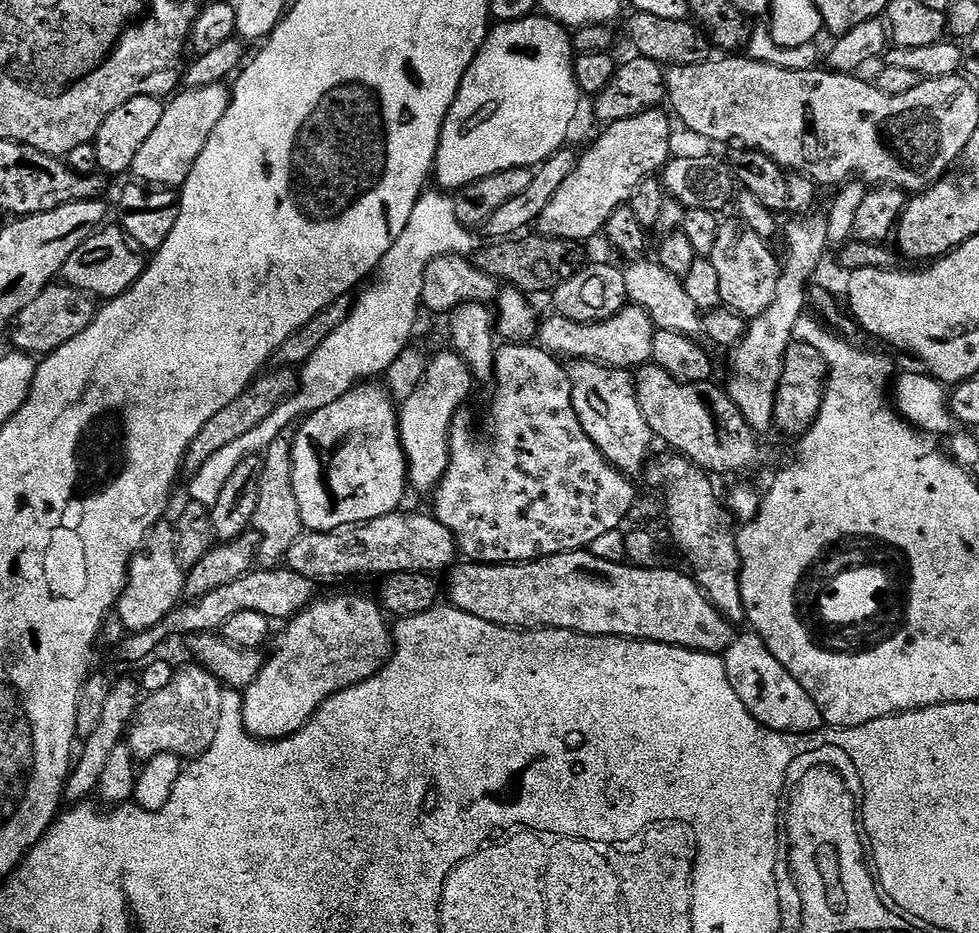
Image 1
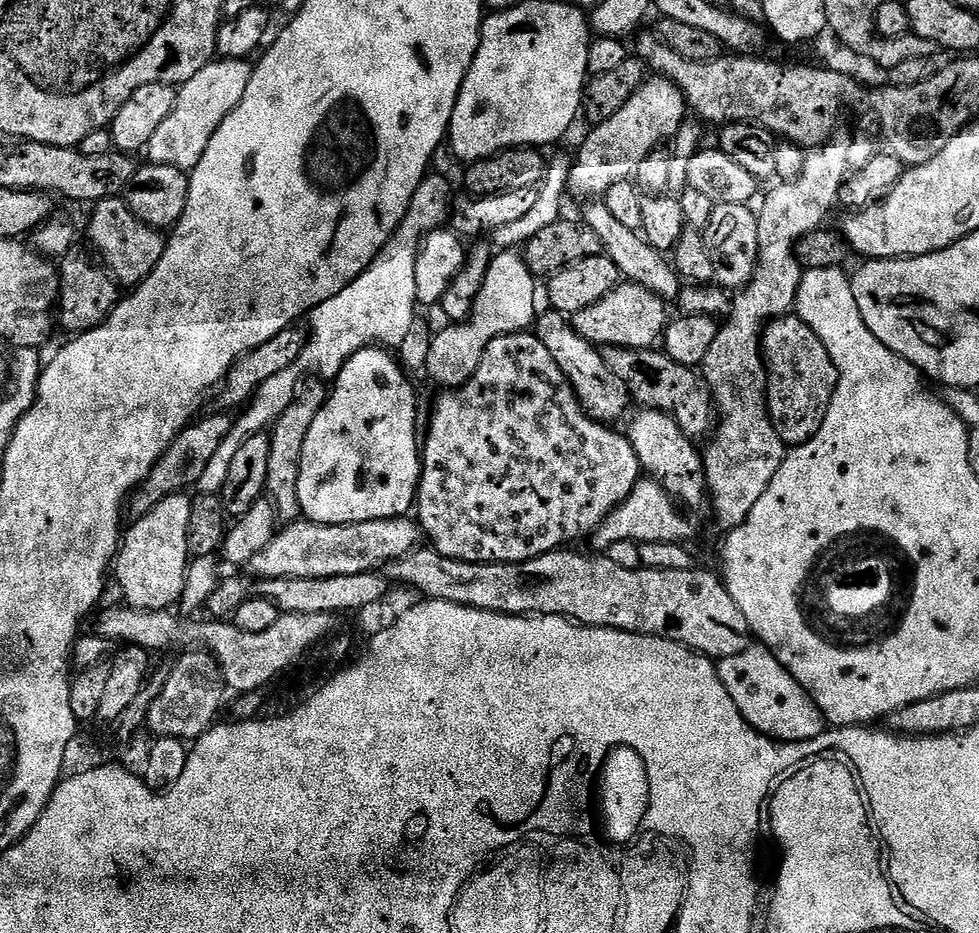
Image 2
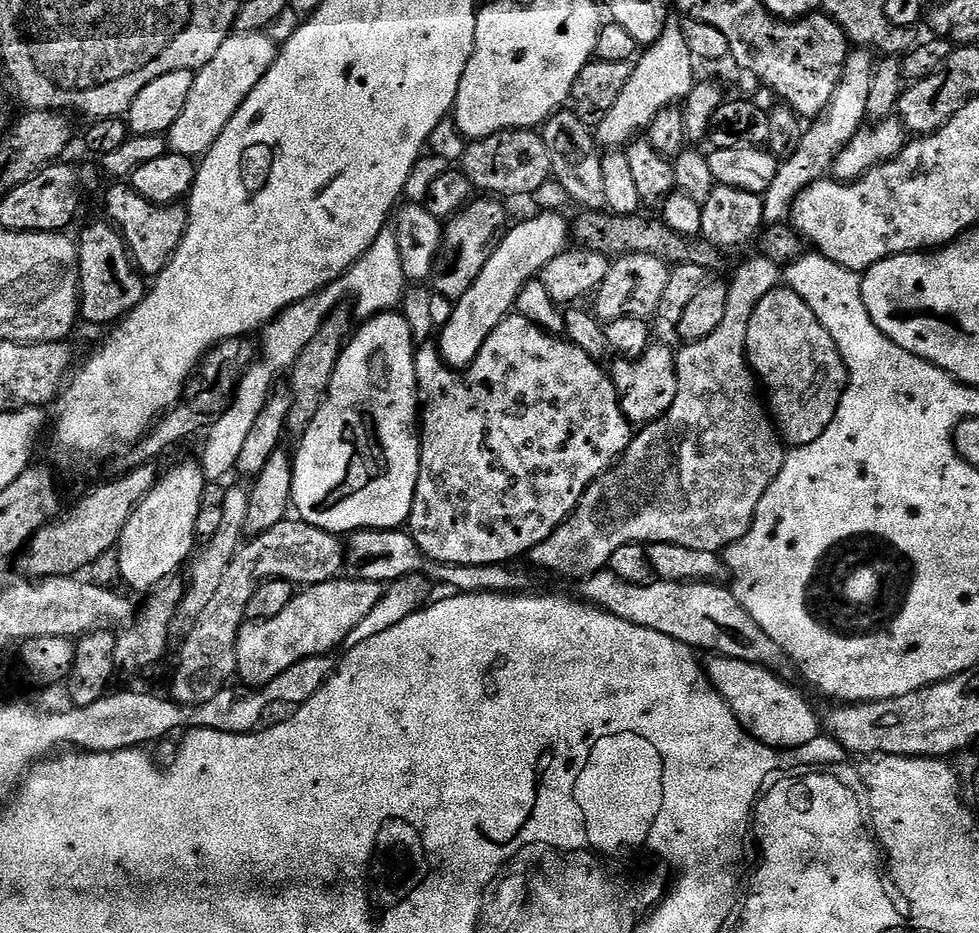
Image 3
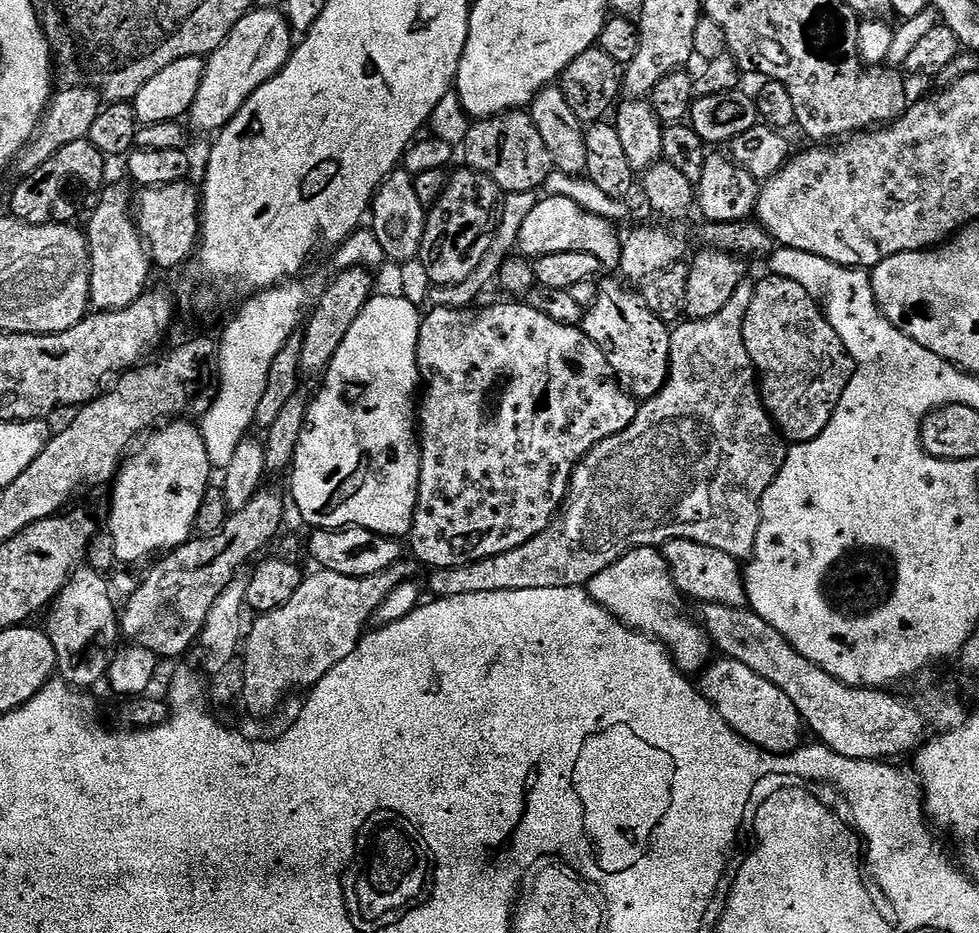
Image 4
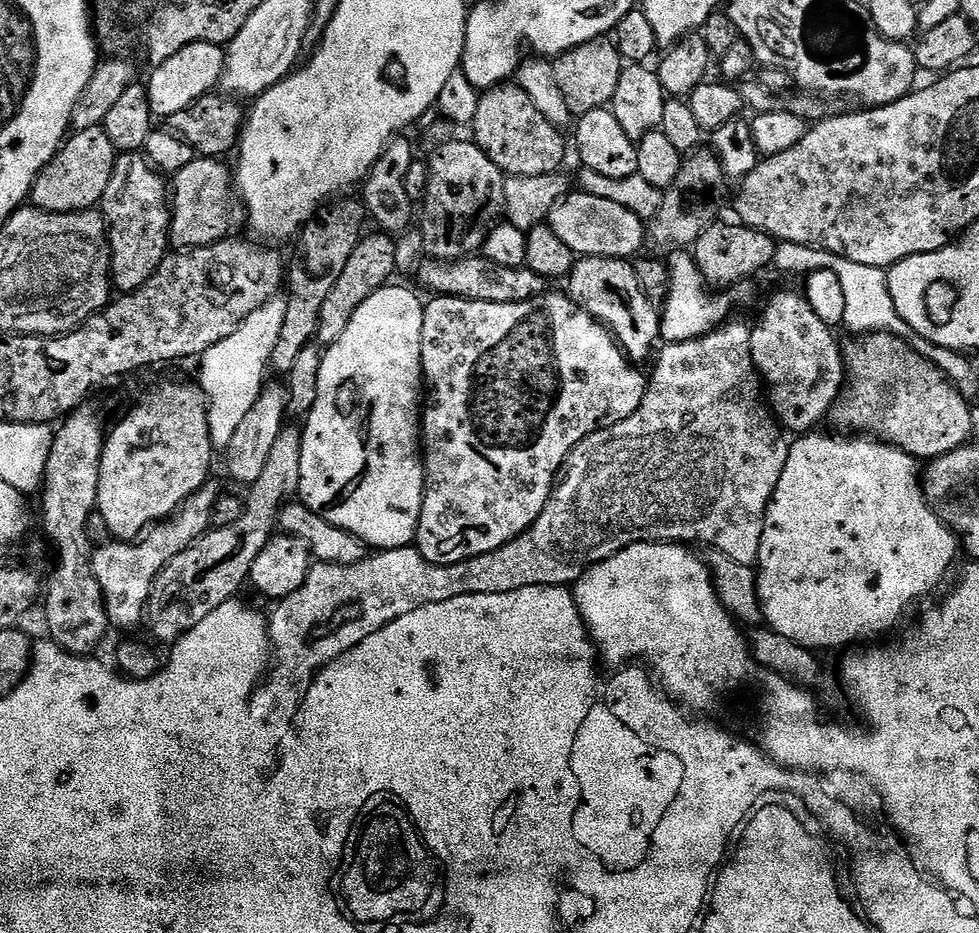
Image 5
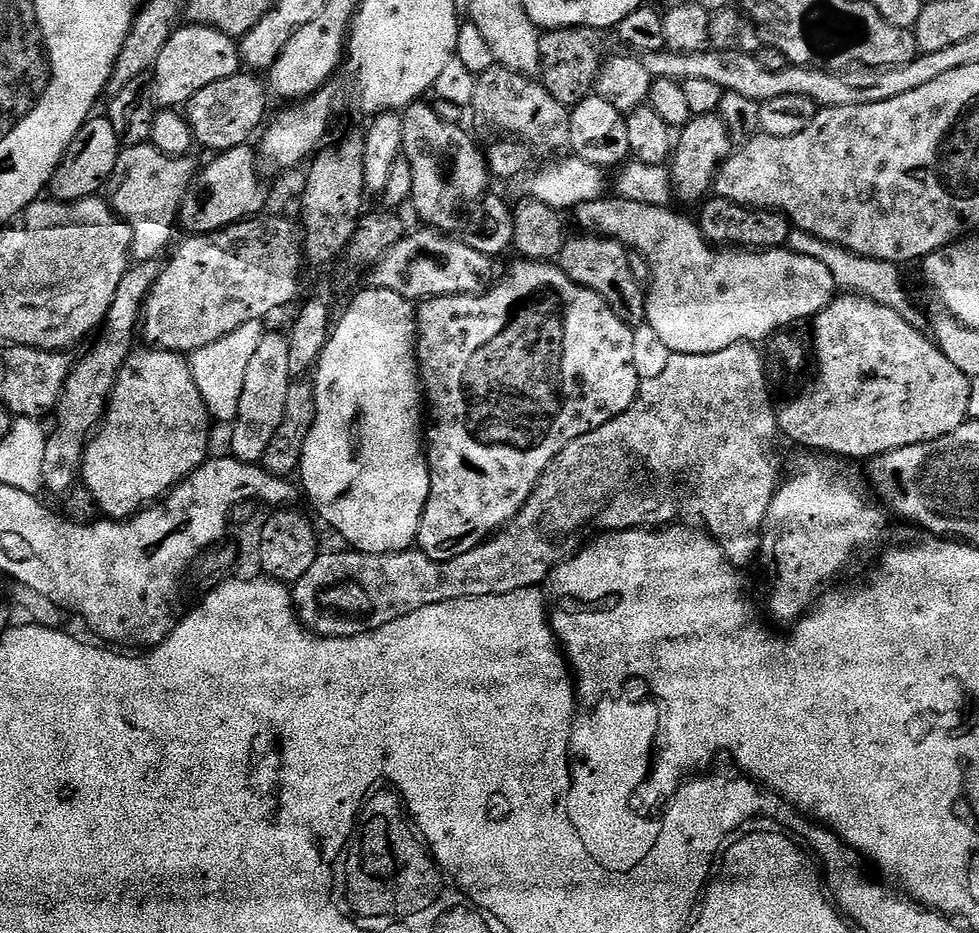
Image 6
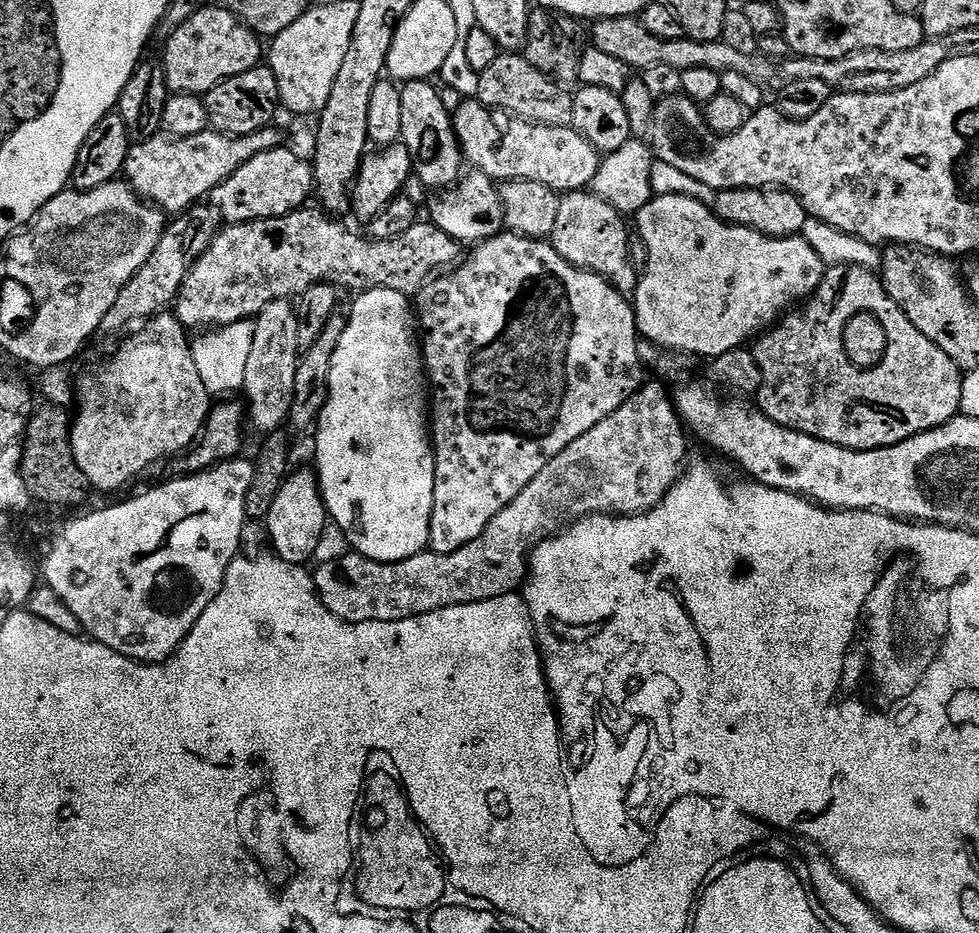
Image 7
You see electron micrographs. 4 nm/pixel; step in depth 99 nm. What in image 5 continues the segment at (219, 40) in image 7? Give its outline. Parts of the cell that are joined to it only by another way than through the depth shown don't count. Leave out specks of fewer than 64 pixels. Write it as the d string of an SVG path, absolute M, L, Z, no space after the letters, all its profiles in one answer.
M194 42L190 46L182 46L182 50L166 58L166 62L155 65L151 69L152 77L146 80L153 117L173 116L178 114L178 110L186 110L186 106L198 102L198 98L215 93L224 78L225 55L225 49L221 45Z

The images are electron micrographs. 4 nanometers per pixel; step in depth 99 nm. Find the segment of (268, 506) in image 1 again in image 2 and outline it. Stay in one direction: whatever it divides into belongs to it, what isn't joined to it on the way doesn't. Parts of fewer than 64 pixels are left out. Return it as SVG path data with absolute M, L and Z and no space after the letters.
M319 378L305 379L296 387L296 397L292 404L276 419L270 429L270 470L266 474L266 496L276 507L281 521L299 521L302 513L298 502L298 474L302 470L302 446L306 446L306 434L310 425L318 418L318 410L328 401L330 395L325 381Z

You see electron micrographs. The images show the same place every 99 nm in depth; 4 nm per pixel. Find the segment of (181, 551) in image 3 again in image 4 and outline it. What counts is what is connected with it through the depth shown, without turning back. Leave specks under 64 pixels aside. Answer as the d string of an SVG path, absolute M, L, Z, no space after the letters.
M176 418L157 427L143 441L145 444L139 445L140 453L129 455L120 465L110 485L112 509L108 512L106 531L114 538L116 558L121 565L151 561L193 539L198 506L202 506L202 498L213 483L214 469L199 427L187 422L192 423Z

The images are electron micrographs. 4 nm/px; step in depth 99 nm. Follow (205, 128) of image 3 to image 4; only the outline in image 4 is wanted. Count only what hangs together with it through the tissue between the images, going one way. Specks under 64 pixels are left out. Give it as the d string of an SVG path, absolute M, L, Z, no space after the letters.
M257 7L246 13L234 26L232 33L207 57L202 86L198 86L198 98L194 98L190 121L204 132L219 133L236 117L238 110L270 78L274 78L292 57L294 31L283 11Z

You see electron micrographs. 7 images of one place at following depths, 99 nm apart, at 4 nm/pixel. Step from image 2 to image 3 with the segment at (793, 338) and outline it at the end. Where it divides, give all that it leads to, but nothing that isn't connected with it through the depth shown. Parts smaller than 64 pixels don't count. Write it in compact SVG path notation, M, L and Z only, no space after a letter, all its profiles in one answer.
M787 286L775 288L755 307L747 327L746 346L748 362L759 378L766 395L771 419L787 447L809 445L825 433L848 386L848 368L830 332L819 322L810 306Z

